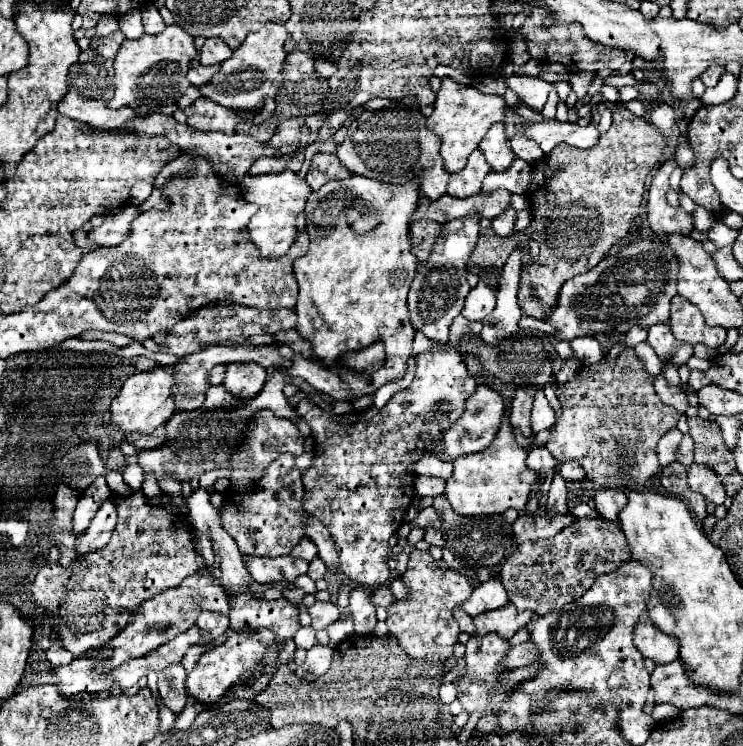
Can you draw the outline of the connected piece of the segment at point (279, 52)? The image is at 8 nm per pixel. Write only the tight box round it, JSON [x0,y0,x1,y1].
[199,23,287,111]

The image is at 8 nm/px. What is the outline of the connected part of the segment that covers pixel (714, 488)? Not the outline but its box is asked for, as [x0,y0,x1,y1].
[687,463,725,505]

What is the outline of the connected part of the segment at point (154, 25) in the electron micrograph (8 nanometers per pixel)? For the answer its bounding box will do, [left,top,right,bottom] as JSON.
[143,5,165,35]

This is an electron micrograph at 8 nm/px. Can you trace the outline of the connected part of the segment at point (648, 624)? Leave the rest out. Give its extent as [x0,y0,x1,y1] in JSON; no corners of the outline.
[633,611,679,663]

